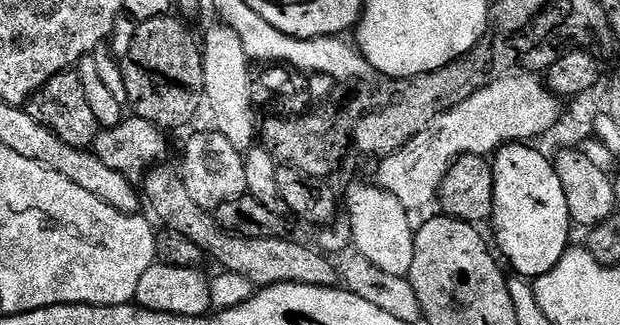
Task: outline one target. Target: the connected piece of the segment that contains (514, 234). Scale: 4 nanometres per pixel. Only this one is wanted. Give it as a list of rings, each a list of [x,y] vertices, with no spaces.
[[[510,143],[502,145],[492,158],[494,173],[494,205],[491,225],[497,232],[501,244],[500,256],[509,260],[508,268],[518,277],[536,279],[549,273],[557,266],[566,249],[570,248],[569,229],[571,218],[567,207],[567,195],[563,195],[563,183],[559,183],[557,166],[549,161],[529,143]]]

